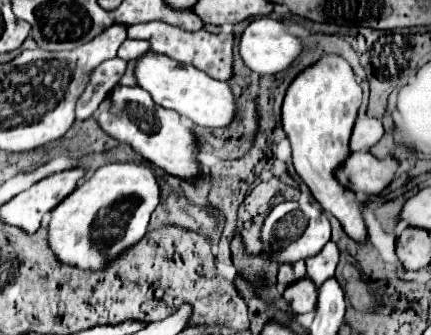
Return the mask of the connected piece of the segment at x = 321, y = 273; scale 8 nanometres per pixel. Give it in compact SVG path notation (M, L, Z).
M327 242L327 246L317 256L305 260L305 264L307 264L307 278L315 284L317 290L327 278L333 278L337 262L339 262L339 250L337 250L335 242Z

